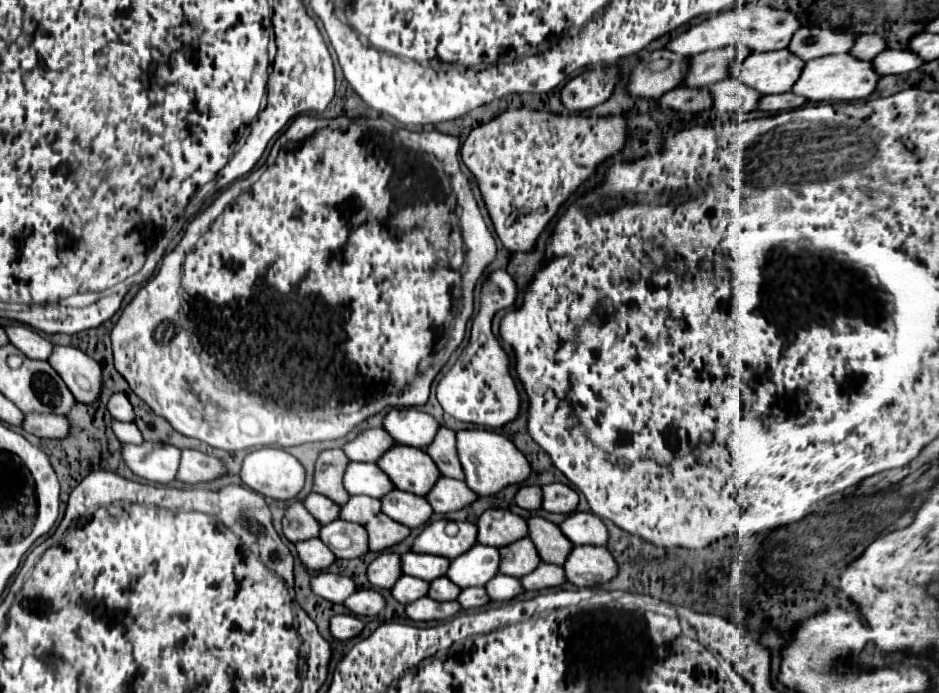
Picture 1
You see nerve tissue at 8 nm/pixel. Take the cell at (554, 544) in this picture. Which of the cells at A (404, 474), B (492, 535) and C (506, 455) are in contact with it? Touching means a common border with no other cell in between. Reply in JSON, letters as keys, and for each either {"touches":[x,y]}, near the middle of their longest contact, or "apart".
{"A":"apart","B":{"touches":[527,527]},"C":"apart"}

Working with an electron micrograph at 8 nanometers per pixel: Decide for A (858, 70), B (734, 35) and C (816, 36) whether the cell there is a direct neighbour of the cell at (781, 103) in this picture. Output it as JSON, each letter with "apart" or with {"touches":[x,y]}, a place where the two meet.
{"A":{"touches":[800,96]},"B":"apart","C":"apart"}

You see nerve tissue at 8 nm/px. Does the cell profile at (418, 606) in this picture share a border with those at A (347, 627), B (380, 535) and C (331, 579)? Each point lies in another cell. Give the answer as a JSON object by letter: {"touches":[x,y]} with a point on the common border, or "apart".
{"A":"apart","B":"apart","C":"apart"}

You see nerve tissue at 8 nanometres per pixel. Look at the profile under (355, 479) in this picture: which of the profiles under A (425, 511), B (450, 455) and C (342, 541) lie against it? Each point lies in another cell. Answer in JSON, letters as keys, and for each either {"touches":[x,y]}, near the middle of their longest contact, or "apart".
{"A":{"touches":[385,493]},"B":"apart","C":"apart"}

